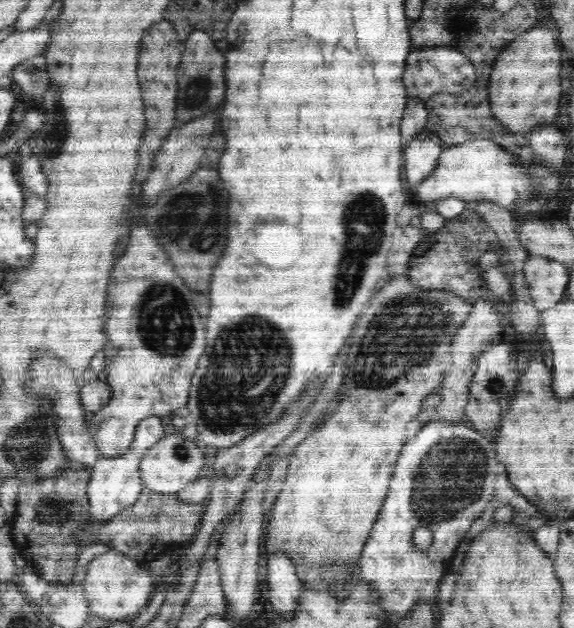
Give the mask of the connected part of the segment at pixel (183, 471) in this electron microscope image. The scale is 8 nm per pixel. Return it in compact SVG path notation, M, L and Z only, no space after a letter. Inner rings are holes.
M175 432L161 438L147 450L147 454L140 464L140 477L144 488L161 494L176 494L185 488L192 480L202 476L206 468L203 460L206 450L197 441L182 437L180 432Z

